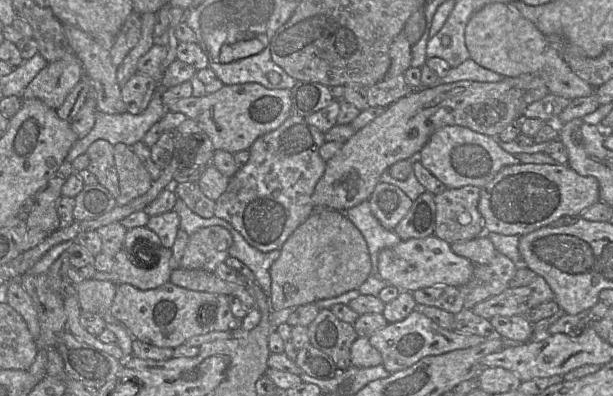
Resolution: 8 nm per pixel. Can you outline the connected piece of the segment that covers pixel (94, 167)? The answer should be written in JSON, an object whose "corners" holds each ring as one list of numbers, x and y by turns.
{"corners":[[96,140,89,145,85,154,89,157,86,170,116,199,118,177,114,166,113,145,106,140]]}

